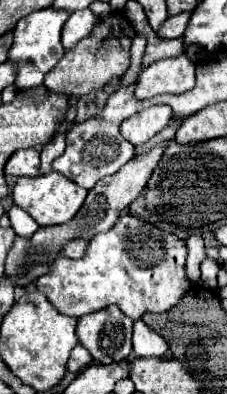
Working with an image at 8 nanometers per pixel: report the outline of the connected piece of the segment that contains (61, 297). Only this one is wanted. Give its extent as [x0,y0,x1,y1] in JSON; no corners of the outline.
[36,211,190,321]

